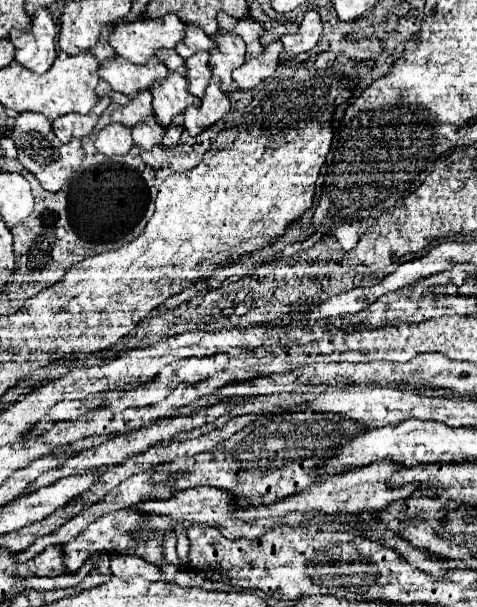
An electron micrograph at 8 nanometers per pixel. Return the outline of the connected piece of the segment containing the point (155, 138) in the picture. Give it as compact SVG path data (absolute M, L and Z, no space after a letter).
M154 115L132 127L134 145L138 145L142 149L152 149L154 145L158 145L162 141L162 137L164 137L164 127L158 123L158 119Z

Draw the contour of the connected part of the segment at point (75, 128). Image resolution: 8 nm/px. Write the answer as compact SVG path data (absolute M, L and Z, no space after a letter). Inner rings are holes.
M92 111L86 115L68 113L68 115L62 115L52 121L54 133L60 141L70 141L72 137L78 137L78 139L88 137L88 133L92 133L96 123L98 123L98 115Z

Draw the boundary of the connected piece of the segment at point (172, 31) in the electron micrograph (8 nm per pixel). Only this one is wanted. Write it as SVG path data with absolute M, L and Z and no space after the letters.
M168 13L164 17L158 17L158 19L148 19L148 17L142 17L142 19L136 19L132 23L120 23L114 27L114 31L108 35L108 41L112 45L112 49L120 55L120 57L126 57L128 61L132 63L146 63L158 49L174 49L176 43L180 43L182 35L184 35L184 23Z

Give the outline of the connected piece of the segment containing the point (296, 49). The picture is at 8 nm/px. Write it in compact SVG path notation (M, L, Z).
M306 11L300 29L296 35L284 35L280 41L284 43L284 51L282 51L282 59L292 59L300 53L306 53L310 49L316 47L318 39L322 35L322 21L320 15L316 11Z

